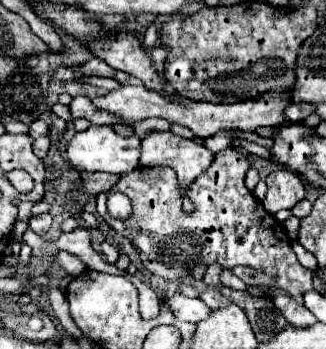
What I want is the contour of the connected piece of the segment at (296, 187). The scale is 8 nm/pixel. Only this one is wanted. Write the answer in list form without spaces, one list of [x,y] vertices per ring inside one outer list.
[[[276,170],[266,178],[268,192],[266,198],[262,200],[264,208],[270,214],[276,214],[278,210],[290,210],[294,208],[300,200],[304,200],[304,184],[298,178],[298,174],[292,174],[290,170]]]

